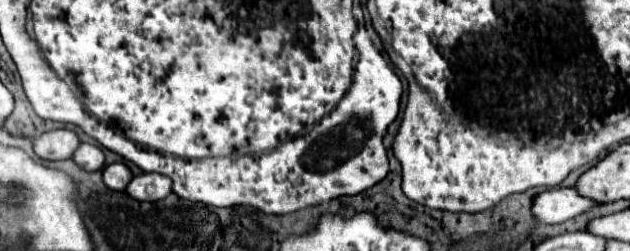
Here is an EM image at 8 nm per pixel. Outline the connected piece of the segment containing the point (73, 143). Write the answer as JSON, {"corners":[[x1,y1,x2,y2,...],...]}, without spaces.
{"corners":[[65,128,45,132,33,140,33,152,43,160,67,160,77,146,77,134]]}

